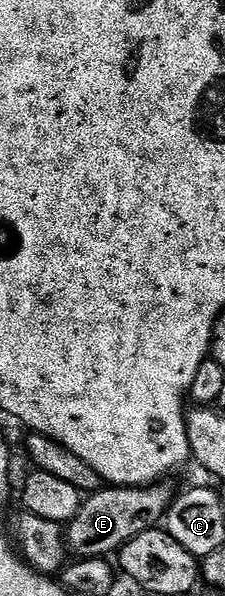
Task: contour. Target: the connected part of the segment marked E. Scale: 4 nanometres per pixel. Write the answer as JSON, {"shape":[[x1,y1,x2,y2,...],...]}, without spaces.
{"shape":[[156,482,144,484,142,488,120,488,118,486,104,486,98,492,92,492,84,499,83,505,77,510,75,517,66,525,65,539,68,549,76,557,86,558,88,556,110,557,124,548,137,534,156,527,168,515,171,505,177,497,177,489,167,484,171,482]]}

